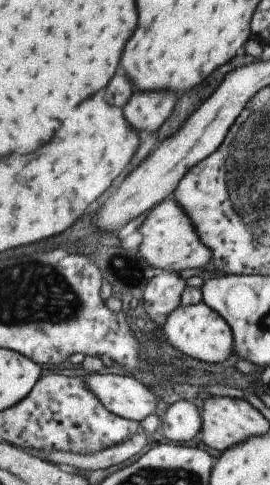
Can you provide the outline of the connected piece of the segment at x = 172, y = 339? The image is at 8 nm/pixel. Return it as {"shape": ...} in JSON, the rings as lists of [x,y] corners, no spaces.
{"shape":[[[203,302],[189,306],[177,306],[173,312],[167,314],[161,330],[165,334],[167,343],[175,350],[179,350],[191,358],[197,358],[197,360],[224,362],[229,356],[235,354],[233,352],[233,334],[229,330],[229,326],[226,326],[225,320],[217,312],[211,310]]]}

